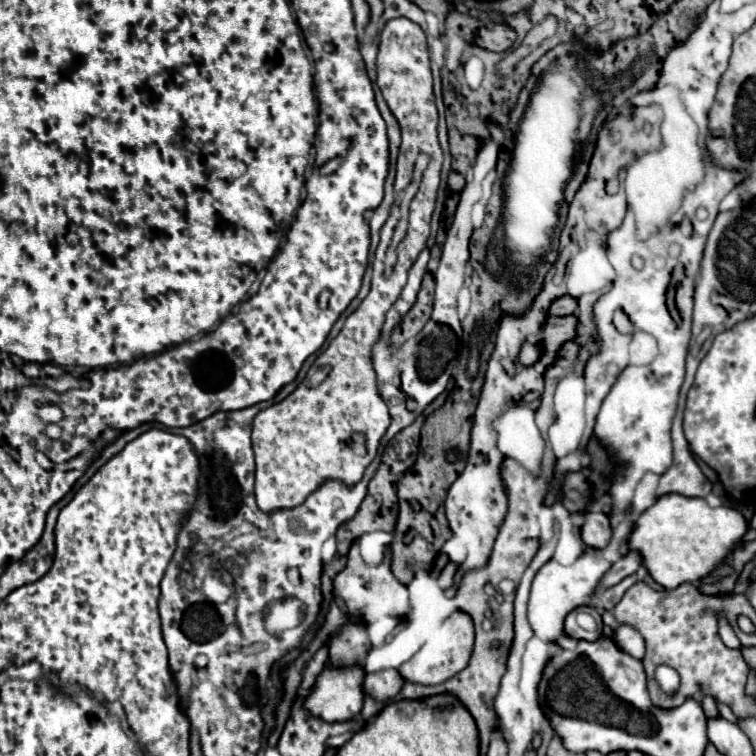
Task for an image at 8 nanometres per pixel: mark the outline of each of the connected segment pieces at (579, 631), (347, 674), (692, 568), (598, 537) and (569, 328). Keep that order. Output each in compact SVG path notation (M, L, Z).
M574 609L574 611L570 611L568 615L566 615L566 621L564 621L564 633L568 635L568 637L572 637L572 639L586 639L586 641L596 641L596 637L600 637L600 633L602 633L602 621L600 621L600 615L594 615L596 617L596 621L598 621L598 631L586 631L586 629L582 629L578 623L576 623L576 615L578 615L578 611Z
M326 663L324 671L316 677L316 683L314 683L310 695L304 699L304 709L308 709L308 713L312 713L312 717L320 717L328 723L352 719L362 709L364 677L366 677L366 673L360 665L334 667L332 663Z
M670 493L658 497L658 501L636 519L634 529L628 537L628 549L640 553L642 565L648 569L650 577L658 585L662 585L664 589L676 589L686 581L700 581L702 577L706 577L712 571L712 567L722 563L728 551L740 543L740 537L746 533L746 529L746 519L732 507L710 507L704 499L690 499Z
M592 511L586 513L584 525L580 527L580 535L588 547L594 547L594 549L606 547L612 537L608 515L606 513L592 513Z
M548 317L542 325L540 333L540 345L546 349L546 353L556 353L562 343L574 339L576 335L576 317Z

